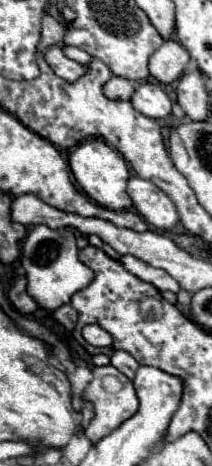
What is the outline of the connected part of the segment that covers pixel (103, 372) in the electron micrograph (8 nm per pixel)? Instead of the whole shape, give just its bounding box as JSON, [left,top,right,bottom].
[81,365,139,443]

